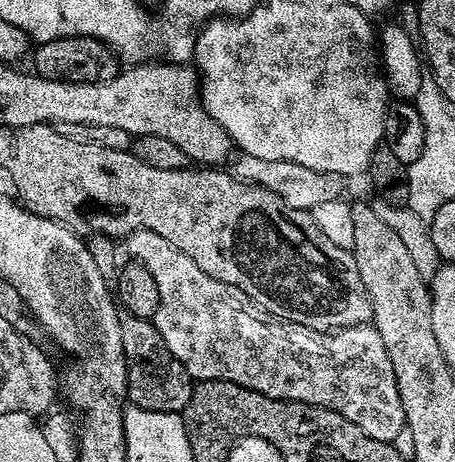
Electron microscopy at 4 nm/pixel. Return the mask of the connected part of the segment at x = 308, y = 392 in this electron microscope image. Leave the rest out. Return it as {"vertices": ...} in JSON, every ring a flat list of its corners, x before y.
{"vertices":[[142,230,131,232,125,238,125,244,127,244,128,254,131,255,130,259,143,264,145,270,149,270,149,274,153,274,153,282,157,282,159,305,153,317,155,329,161,334,161,338,165,338,165,346,169,346,169,350,173,350,173,358,177,358,181,362,181,366,185,366,185,370,191,376,192,381,228,380,229,382,237,382,249,390,257,390,269,398,296,400,297,402,328,408,345,418,349,418,349,422,361,426,361,430,365,430,365,434,369,434,369,438,377,438,388,442,395,441,397,434,405,426,401,394,397,390,397,378,393,374,393,362,389,362,389,350,385,350,385,342,381,342,381,334,377,334,377,330,370,323,358,324,352,328,336,328,330,332,319,332,316,328,301,326,297,322,287,322,279,319,278,316,270,316,264,308,252,302,249,294,245,294,237,286,226,284,209,274,205,274,205,270,201,270,201,266,197,266,197,262,193,262,193,258,189,258,181,250,177,250,177,246,165,242,165,238,161,238,161,234,153,234]]}

